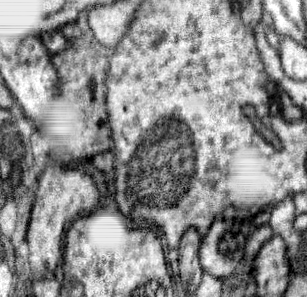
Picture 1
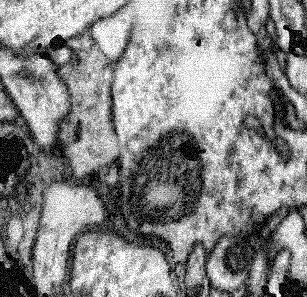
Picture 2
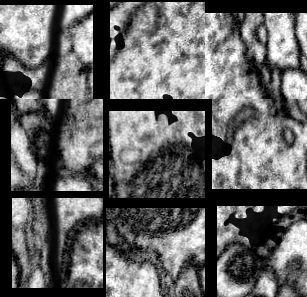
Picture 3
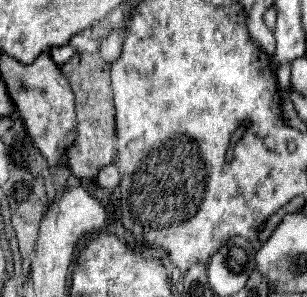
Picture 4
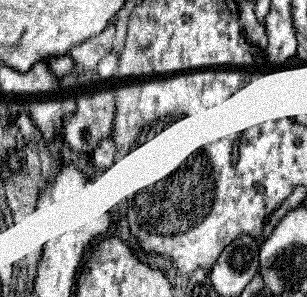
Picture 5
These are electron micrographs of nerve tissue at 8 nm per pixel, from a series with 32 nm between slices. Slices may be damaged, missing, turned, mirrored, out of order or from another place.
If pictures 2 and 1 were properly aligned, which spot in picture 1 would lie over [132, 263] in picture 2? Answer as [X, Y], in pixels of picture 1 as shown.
[126, 250]

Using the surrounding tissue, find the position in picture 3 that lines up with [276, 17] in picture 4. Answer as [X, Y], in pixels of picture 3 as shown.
[268, 29]

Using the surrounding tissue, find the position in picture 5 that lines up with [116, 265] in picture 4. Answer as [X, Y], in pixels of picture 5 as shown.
[121, 268]

